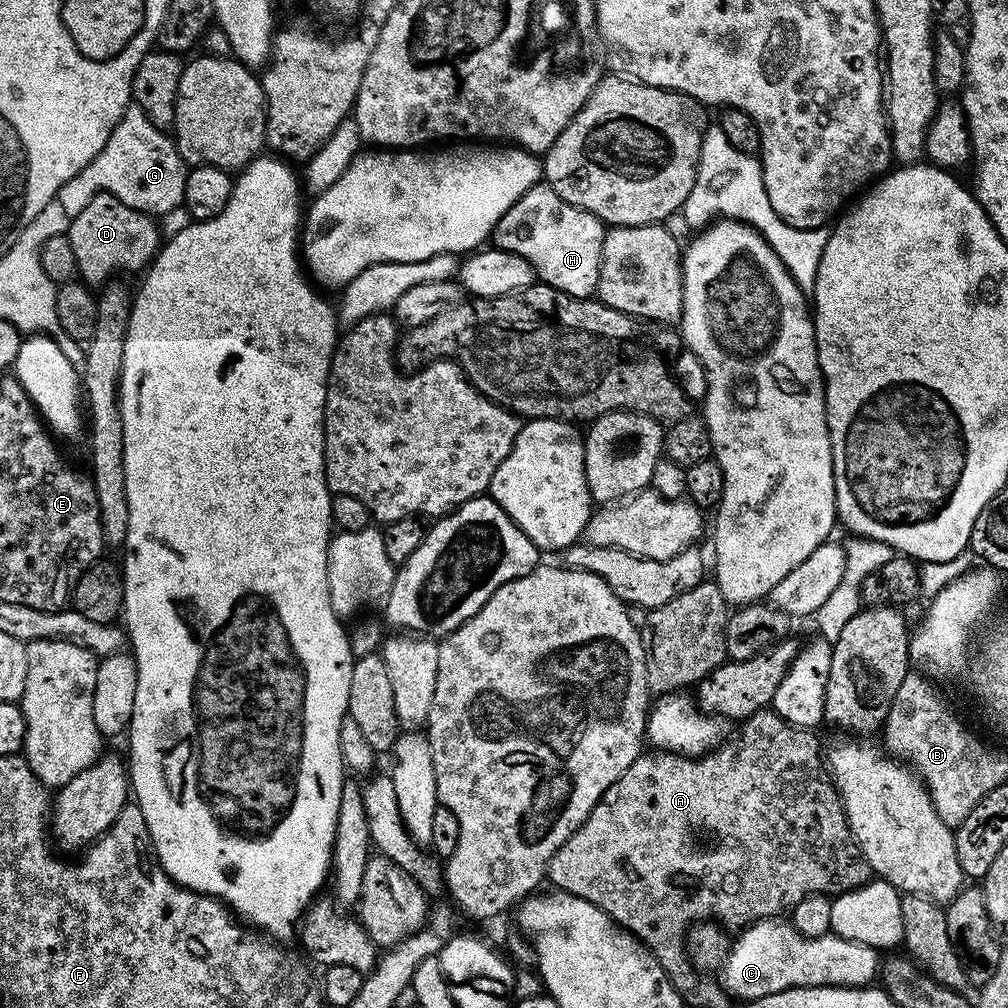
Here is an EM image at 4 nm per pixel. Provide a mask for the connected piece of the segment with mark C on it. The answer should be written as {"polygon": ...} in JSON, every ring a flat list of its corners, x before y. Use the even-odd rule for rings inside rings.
{"polygon":[[780,918,749,924,729,948,726,943,720,943,720,935,721,931,712,922,693,927,686,940,690,963,700,972,716,972,720,968,720,987,729,997,737,996,741,1002,766,998,791,988,867,988,877,979,882,963,877,949,862,942,850,942,831,934,808,940]]}

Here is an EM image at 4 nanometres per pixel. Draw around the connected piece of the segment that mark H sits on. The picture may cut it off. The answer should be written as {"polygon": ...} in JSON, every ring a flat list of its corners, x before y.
{"polygon":[[538,182,529,192,522,194,522,198,518,198,514,206,510,206,510,210,506,210,506,214,496,223,494,244,504,252,513,252,526,258,539,283,562,290,567,296,587,300,596,296,605,231,604,221,599,220,594,214,567,204,547,182]]}

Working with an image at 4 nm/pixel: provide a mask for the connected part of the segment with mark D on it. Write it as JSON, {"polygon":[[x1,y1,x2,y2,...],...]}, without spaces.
{"polygon":[[100,192,83,210,71,217,66,233,74,250,79,279,88,286,104,286,119,272,140,272,151,265,162,247,162,233,157,221,145,212,126,206,114,194]]}

